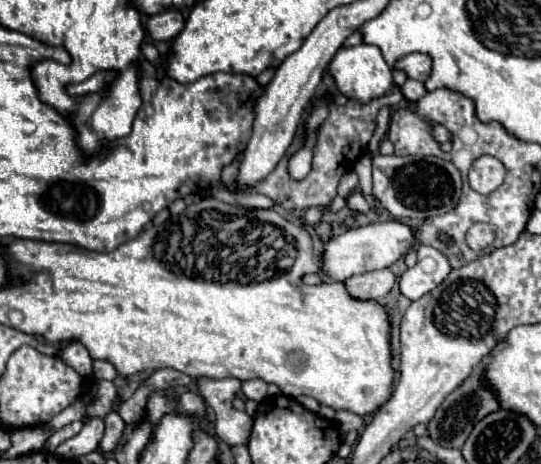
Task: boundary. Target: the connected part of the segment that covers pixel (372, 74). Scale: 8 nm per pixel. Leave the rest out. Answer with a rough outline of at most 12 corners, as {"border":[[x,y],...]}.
{"border":[[340,48],[330,62],[338,90],[366,104],[396,86],[380,48]]}

